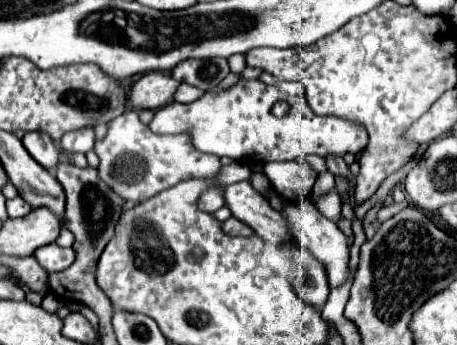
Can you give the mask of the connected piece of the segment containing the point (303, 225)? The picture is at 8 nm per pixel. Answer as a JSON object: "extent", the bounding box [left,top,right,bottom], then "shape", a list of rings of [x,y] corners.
{"extent":[283,201,351,289],"shape":[[[303,201],[301,205],[289,203],[283,209],[283,213],[285,213],[287,221],[289,221],[291,233],[297,237],[297,241],[301,243],[301,247],[307,253],[313,253],[313,257],[317,257],[317,261],[323,263],[325,273],[327,273],[327,281],[329,281],[329,289],[335,289],[335,287],[345,285],[351,279],[351,269],[349,269],[349,243],[347,243],[347,237],[339,231],[339,227],[333,221],[329,221],[327,217],[323,217],[315,209],[315,205],[311,201]]]}

